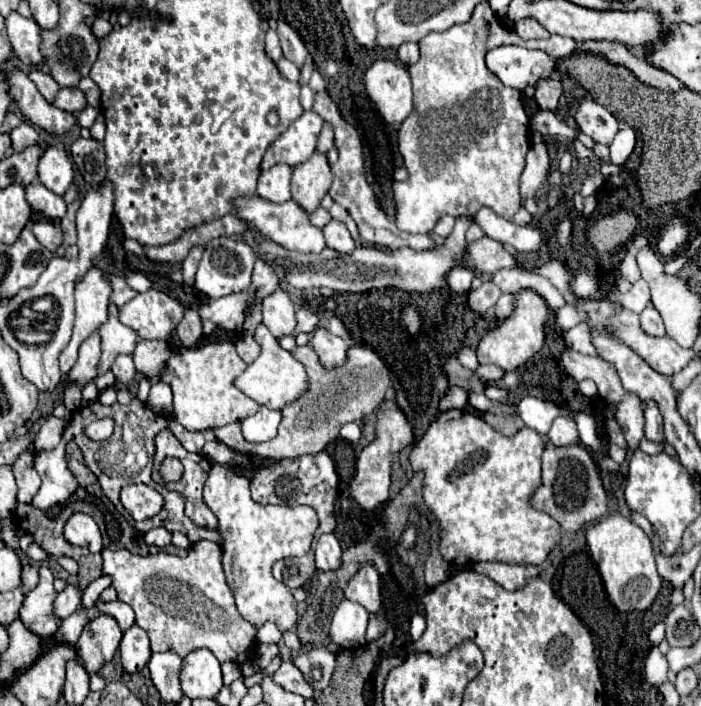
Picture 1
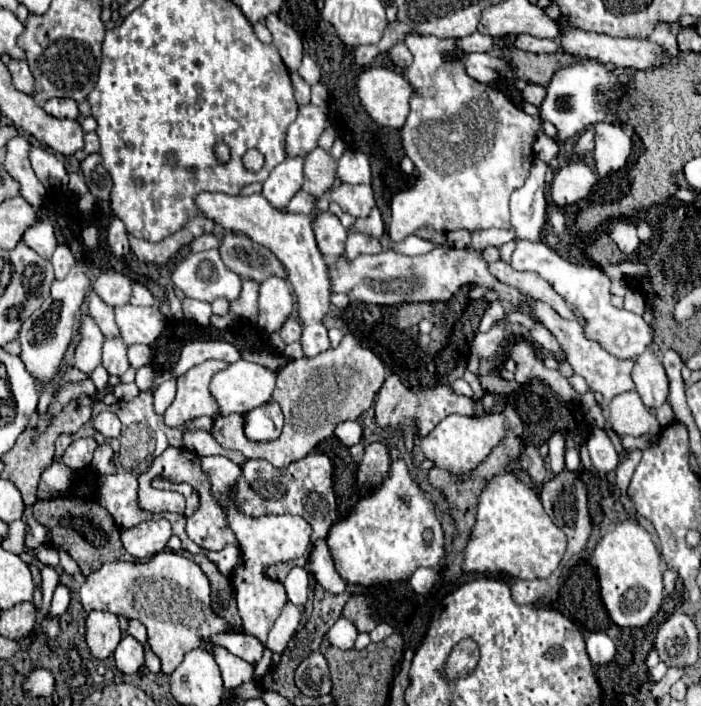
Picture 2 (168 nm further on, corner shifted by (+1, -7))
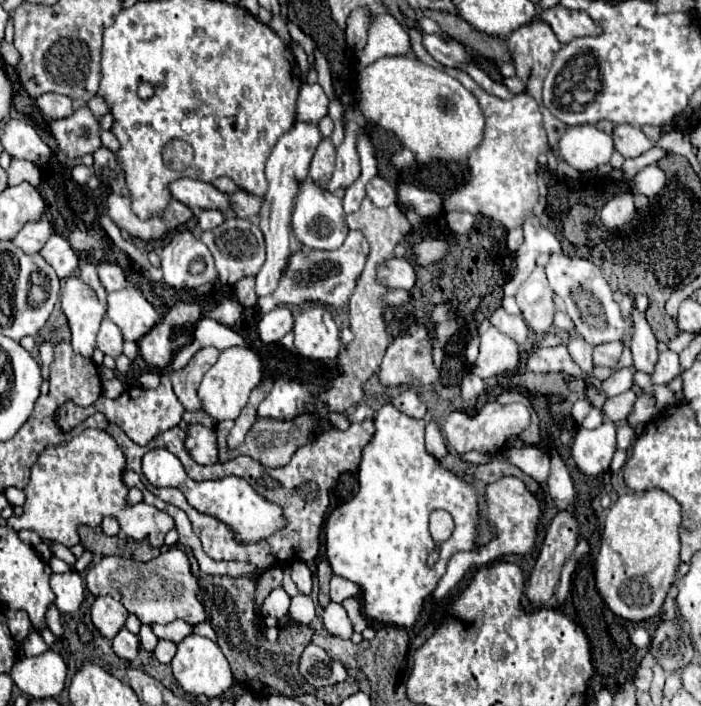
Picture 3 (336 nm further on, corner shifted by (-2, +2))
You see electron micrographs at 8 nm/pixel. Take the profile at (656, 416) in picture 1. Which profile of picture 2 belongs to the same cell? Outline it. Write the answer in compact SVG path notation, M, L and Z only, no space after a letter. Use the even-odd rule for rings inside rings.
M652 346L644 350L634 360L634 370L632 370L632 380L636 384L636 392L640 394L642 402L648 408L656 408L662 402L666 402L668 396L668 376L664 372L662 362L658 360L658 354Z

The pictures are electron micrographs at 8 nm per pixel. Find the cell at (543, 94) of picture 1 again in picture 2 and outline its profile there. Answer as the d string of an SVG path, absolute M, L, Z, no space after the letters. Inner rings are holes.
M528 84L524 90L522 90L522 98L534 106L540 106L546 98L546 88L538 86L538 84Z

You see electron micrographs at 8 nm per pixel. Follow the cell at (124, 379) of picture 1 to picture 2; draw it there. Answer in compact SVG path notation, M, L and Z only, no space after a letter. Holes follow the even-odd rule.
M106 338L102 350L102 366L108 370L110 376L122 376L128 370L126 358L126 344L120 338Z

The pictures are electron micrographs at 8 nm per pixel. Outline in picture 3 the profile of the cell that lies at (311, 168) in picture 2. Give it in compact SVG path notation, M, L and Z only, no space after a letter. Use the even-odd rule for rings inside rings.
M329 137L321 139L321 143L319 143L319 147L317 147L315 155L313 155L313 161L311 161L309 179L315 181L315 183L321 183L321 181L331 179L335 155L337 155L337 149L335 149L335 145L331 143L331 139L329 139Z

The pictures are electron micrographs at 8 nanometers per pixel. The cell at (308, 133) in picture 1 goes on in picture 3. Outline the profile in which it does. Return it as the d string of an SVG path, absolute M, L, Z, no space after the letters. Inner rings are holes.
M319 83L303 85L297 99L297 121L301 123L319 123L327 115L329 99L325 97Z

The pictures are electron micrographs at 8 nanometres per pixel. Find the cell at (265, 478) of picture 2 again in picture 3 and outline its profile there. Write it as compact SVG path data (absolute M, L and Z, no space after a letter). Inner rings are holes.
M365 419L365 421L361 421L361 423L353 423L347 431L327 429L327 431L321 433L315 441L311 441L311 443L303 445L301 449L297 449L297 453L293 455L293 459L291 459L285 467L277 467L277 469L267 469L267 467L263 467L261 463L257 463L255 459L245 457L245 455L241 455L241 457L237 457L237 459L233 459L233 461L215 463L215 465L209 465L209 467L199 465L199 463L193 461L193 457L189 457L189 451L185 449L185 431L179 429L179 427L173 427L173 429L165 431L165 433L161 433L159 437L155 437L155 439L147 445L149 449L163 447L163 449L171 451L175 457L179 457L181 463L183 463L183 467L185 467L185 471L187 471L187 475L189 475L191 479L195 479L195 481L205 481L205 479L211 479L211 477L237 475L237 477L247 479L247 483L251 483L251 487L253 487L261 497L269 499L271 503L277 503L277 505L285 511L285 521L287 521L287 523L285 523L285 527L283 527L281 531L277 531L277 535L271 535L269 539L261 539L261 543L237 543L237 539L233 539L233 531L231 531L223 521L219 521L219 519L215 519L215 517L211 517L211 515L199 513L197 509L193 509L191 505L187 505L185 497L183 497L177 489L169 489L169 493L167 493L167 489L155 489L153 485L149 485L143 473L141 473L141 457L143 457L149 449L147 449L147 447L135 445L117 425L107 427L105 431L107 431L107 433L117 441L117 445L121 447L121 451L123 451L123 455L125 455L125 469L131 469L131 471L139 473L145 487L151 489L151 493L159 493L159 497L161 497L161 493L163 493L163 499L165 499L165 501L167 501L165 495L171 495L169 503L177 505L179 509L183 509L183 511L189 515L189 521L191 521L191 525L193 525L193 531L195 531L197 537L201 539L203 549L205 549L205 553L207 553L211 559L215 559L215 561L219 561L219 559L225 559L225 561L229 561L229 559L241 559L241 561L253 563L253 565L259 569L259 573L263 573L265 569L271 569L271 567L281 567L281 569L285 569L285 567L289 567L289 565L293 565L293 563L297 563L297 561L305 561L305 563L307 563L307 561L311 561L311 559L317 555L317 551L319 551L319 533L321 533L321 525L323 525L323 519L325 519L325 513L327 513L327 507L329 507L329 491L331 491L331 487L337 483L337 479L339 479L339 475L341 475L343 471L355 469L353 465L361 461L361 451L363 451L363 447L371 441L373 431L375 431L375 425L373 425L373 419Z

